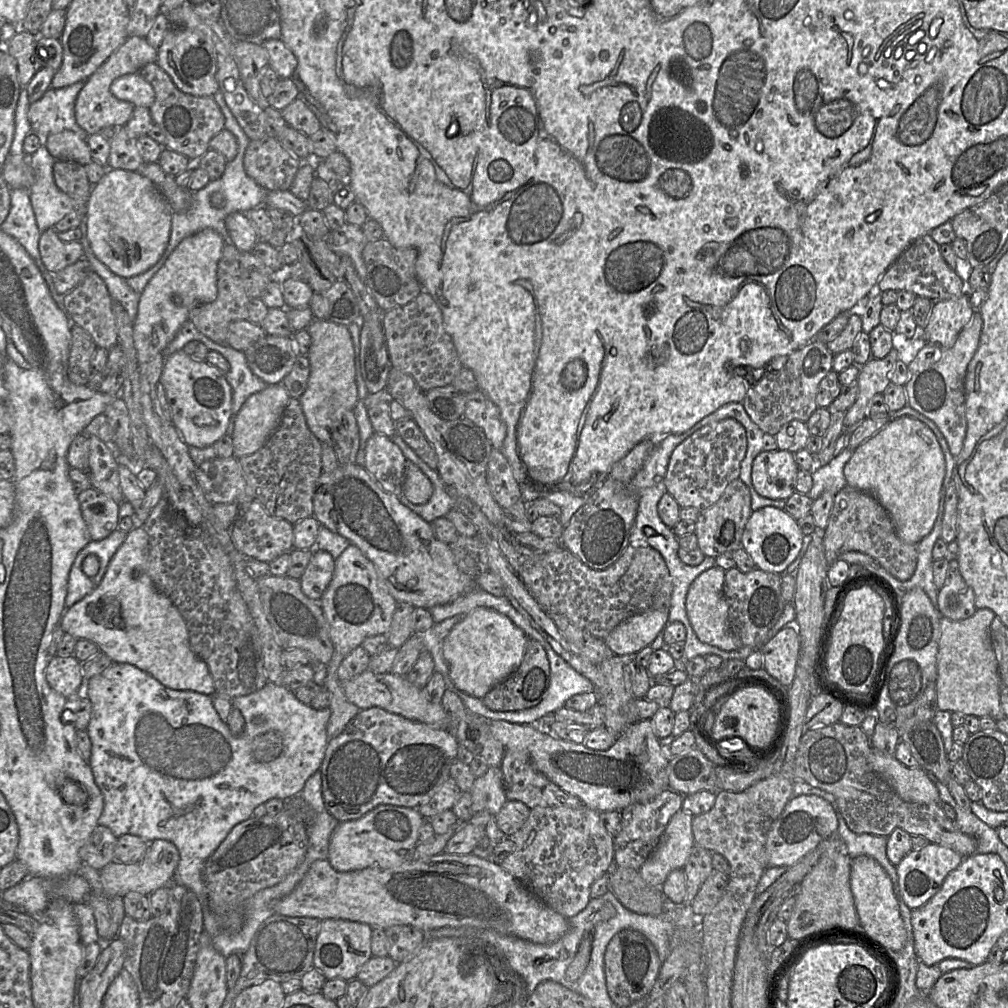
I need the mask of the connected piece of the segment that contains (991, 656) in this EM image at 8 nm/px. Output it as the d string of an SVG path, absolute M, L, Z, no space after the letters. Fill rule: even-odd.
M980 608L973 616L959 621L941 617L936 679L940 711L989 717L995 721L1005 719L1000 705L999 669L990 639L990 626L995 616L991 609Z

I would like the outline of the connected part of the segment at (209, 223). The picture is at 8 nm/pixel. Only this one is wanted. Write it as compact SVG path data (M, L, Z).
M218 90L213 99L220 107L224 117L224 128L233 133L238 141L238 153L234 160L227 162L223 175L217 180L210 180L202 189L193 192L192 205L186 212L173 212L171 221L171 232L168 246L159 261L142 274L125 278L127 284L136 292L141 293L150 279L164 265L169 255L188 236L194 235L205 229L212 229L219 233L224 239L224 244L229 242L229 235L225 225L226 218L235 212L247 213L257 207L263 206L267 190L250 178L244 170L244 154L249 145L250 139L245 134L236 118L227 106L223 94Z

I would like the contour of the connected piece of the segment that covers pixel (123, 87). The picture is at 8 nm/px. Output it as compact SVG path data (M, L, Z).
M139 72L118 77L111 83L110 91L116 98L130 102L135 107L149 109L155 98L153 87Z

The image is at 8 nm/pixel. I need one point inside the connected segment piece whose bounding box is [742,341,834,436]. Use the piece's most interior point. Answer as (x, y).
(787, 391)

